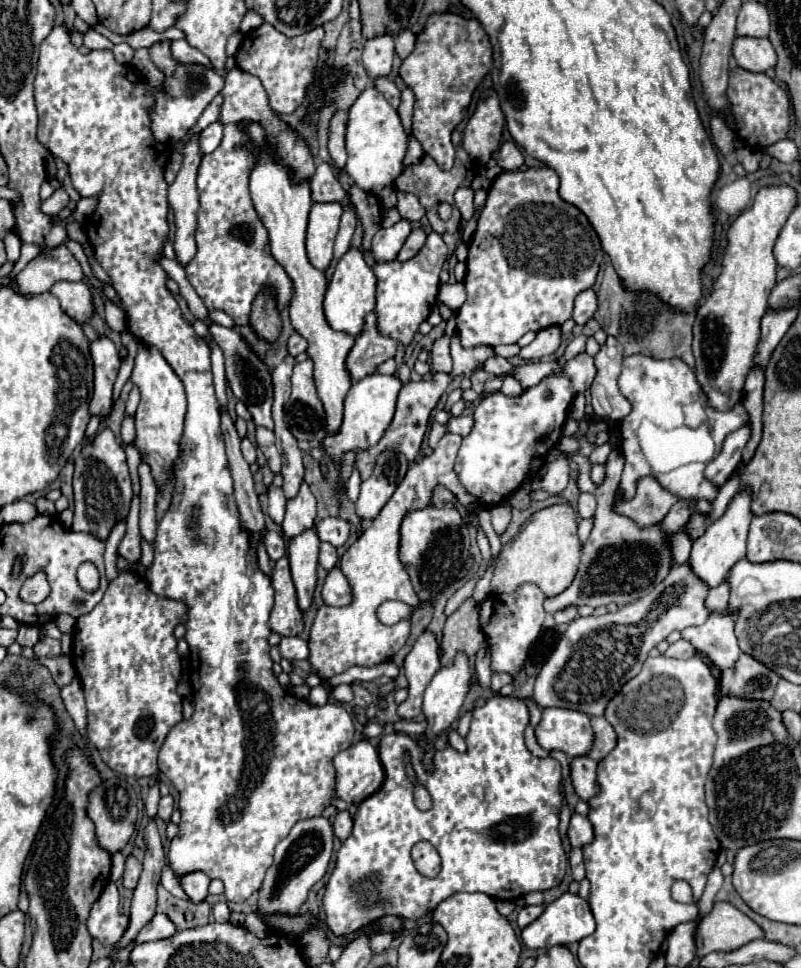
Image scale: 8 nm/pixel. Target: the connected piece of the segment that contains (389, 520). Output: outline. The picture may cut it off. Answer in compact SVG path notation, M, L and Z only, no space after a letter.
M447 433L435 447L435 451L427 457L421 457L413 461L407 469L405 479L393 493L393 497L387 501L387 505L381 509L379 517L371 523L371 527L345 551L345 555L339 561L341 571L349 579L353 587L353 601L347 607L319 607L315 623L311 627L311 665L319 671L323 679L329 679L337 673L347 671L353 665L373 667L383 661L389 661L407 641L409 637L409 623L397 623L397 625L383 625L377 619L377 607L387 599L405 601L411 605L419 605L419 597L413 591L411 579L405 571L405 565L399 559L399 547L401 547L401 521L407 513L425 509L433 505L433 489L437 485L447 487L455 497L457 503L469 511L477 509L479 501L475 495L471 495L459 481L457 473L453 471L453 463L457 457L457 449L461 445L461 437Z

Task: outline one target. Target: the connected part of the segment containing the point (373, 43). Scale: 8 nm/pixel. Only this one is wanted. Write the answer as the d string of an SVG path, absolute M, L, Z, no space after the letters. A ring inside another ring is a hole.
M373 37L369 41L365 41L363 47L363 65L365 71L369 75L369 79L377 79L377 77L387 77L391 73L391 65L393 65L393 37Z

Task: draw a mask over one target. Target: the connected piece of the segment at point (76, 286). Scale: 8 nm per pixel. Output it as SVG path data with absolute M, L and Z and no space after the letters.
M59 281L51 287L51 293L55 293L61 301L61 309L75 319L77 323L91 323L95 315L95 305L93 305L93 295L87 283L69 283L69 281Z

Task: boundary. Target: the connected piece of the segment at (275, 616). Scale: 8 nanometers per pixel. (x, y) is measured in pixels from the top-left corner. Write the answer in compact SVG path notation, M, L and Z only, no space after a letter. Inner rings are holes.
M281 557L275 563L271 583L275 589L275 605L269 619L271 631L279 635L299 635L303 631L303 613L297 605L297 593L287 557Z

